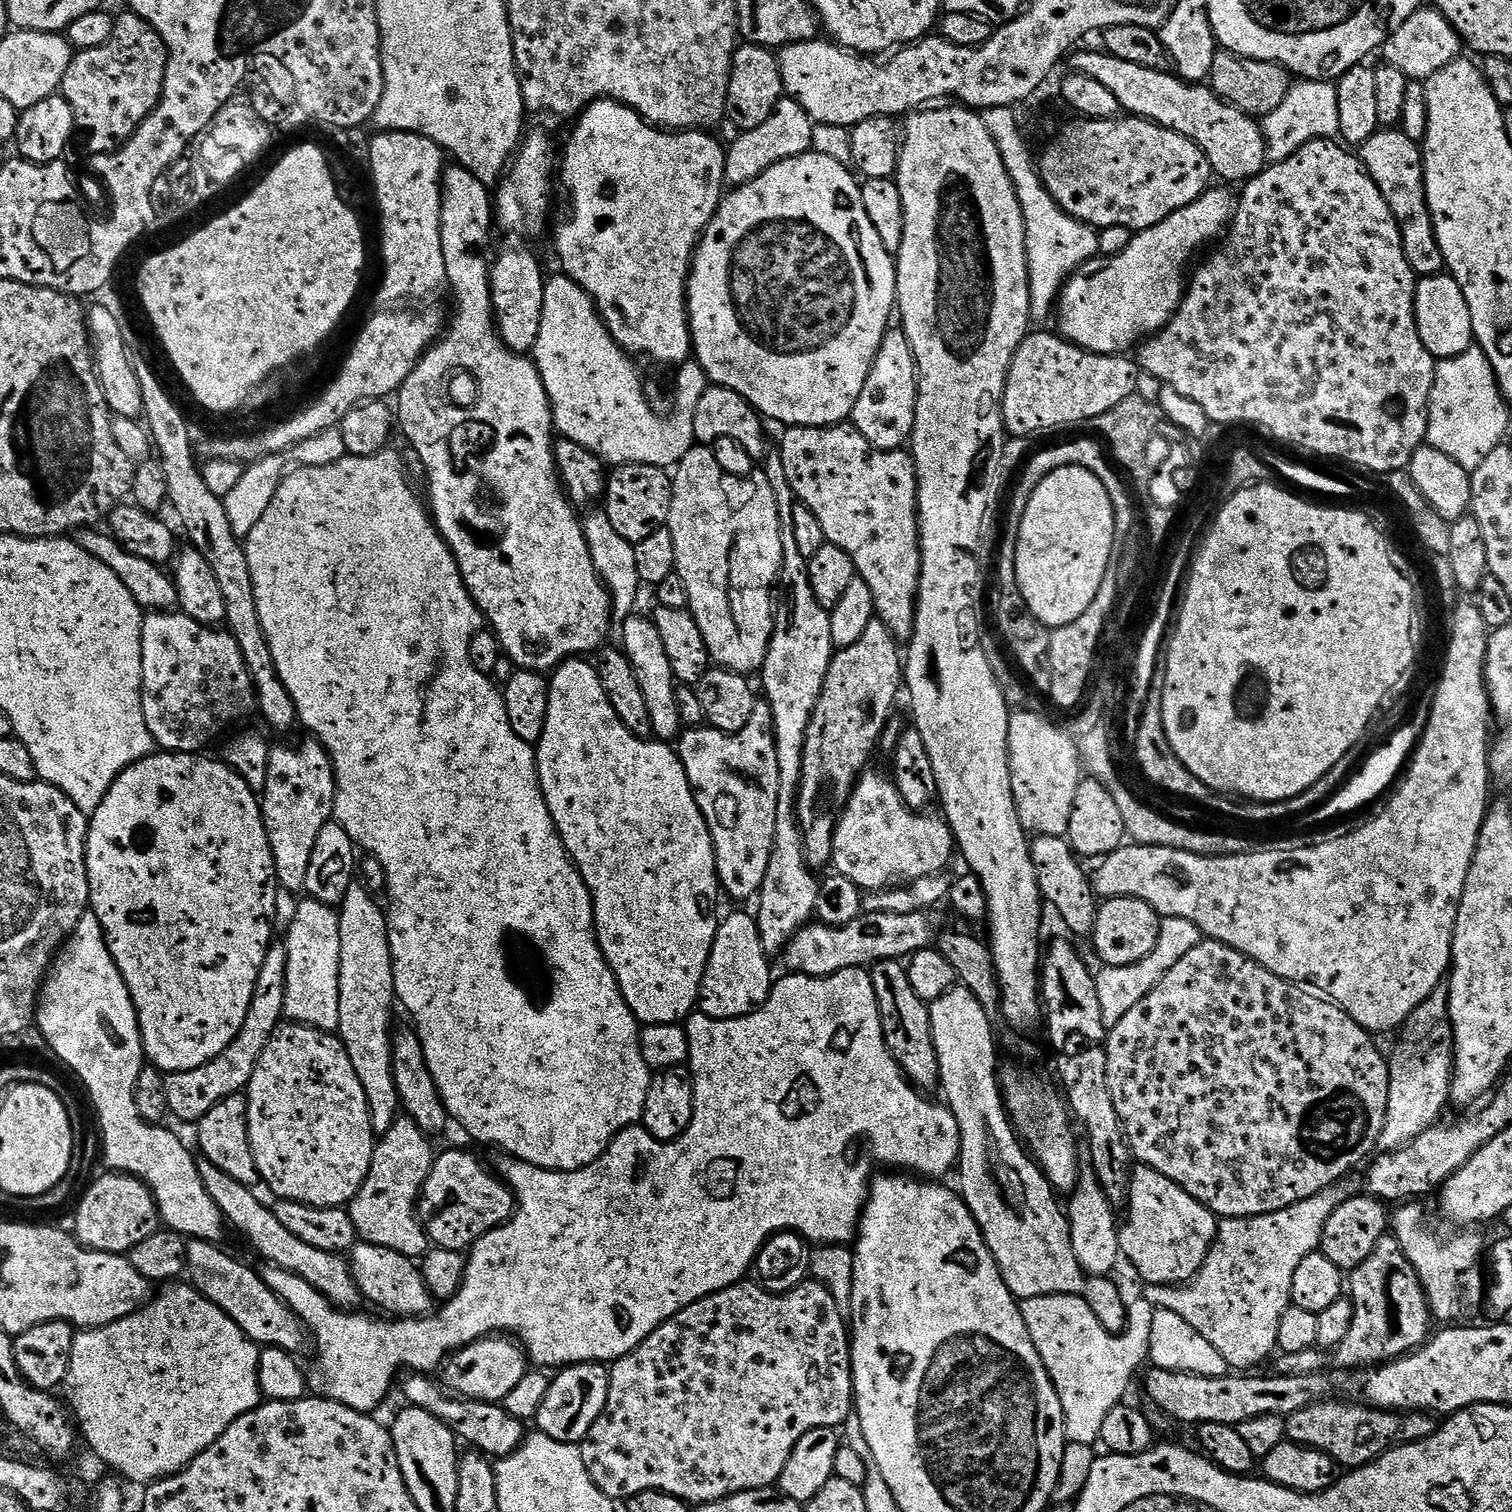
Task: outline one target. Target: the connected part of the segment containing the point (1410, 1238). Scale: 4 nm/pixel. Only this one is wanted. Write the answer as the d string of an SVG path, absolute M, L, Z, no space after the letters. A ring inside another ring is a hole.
M1404 1202L1399 1205L1397 1212L1393 1211L1390 1216L1390 1232L1396 1237L1401 1250L1406 1254L1406 1258L1414 1266L1414 1270L1420 1279L1420 1285L1424 1287L1424 1297L1428 1299L1428 1310L1433 1317L1440 1322L1456 1322L1460 1316L1460 1279L1475 1266L1480 1260L1480 1255L1485 1255L1486 1244L1476 1230L1460 1230L1457 1236L1435 1236L1432 1233L1432 1224L1428 1221L1428 1216L1424 1213L1424 1208L1420 1202Z

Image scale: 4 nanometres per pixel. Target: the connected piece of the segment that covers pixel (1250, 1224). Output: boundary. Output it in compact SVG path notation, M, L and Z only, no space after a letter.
M1340 1187L1324 1188L1310 1198L1286 1206L1286 1210L1237 1220L1221 1219L1216 1229L1216 1241L1212 1243L1200 1273L1179 1286L1154 1284L1145 1287L1143 1299L1149 1300L1157 1309L1170 1310L1178 1314L1178 1318L1186 1318L1186 1322L1190 1322L1190 1326L1194 1326L1194 1330L1198 1330L1198 1334L1202 1334L1202 1338L1206 1338L1206 1342L1226 1358L1229 1369L1259 1369L1256 1367L1277 1351L1278 1322L1282 1322L1282 1314L1292 1304L1294 1274L1302 1258L1319 1249L1322 1232L1326 1230L1330 1216L1350 1196L1349 1191Z

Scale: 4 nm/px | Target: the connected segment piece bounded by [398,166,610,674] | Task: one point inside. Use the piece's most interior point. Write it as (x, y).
(490, 460)

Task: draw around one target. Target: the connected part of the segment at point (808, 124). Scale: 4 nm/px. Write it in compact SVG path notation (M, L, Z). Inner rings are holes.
M787 98L780 100L774 114L770 114L762 126L754 126L754 130L749 132L740 132L737 140L727 145L724 157L725 181L729 185L739 186L758 178L778 162L804 155L812 146L813 127L814 121L806 114L806 110L802 110L802 106L798 106L798 102Z

